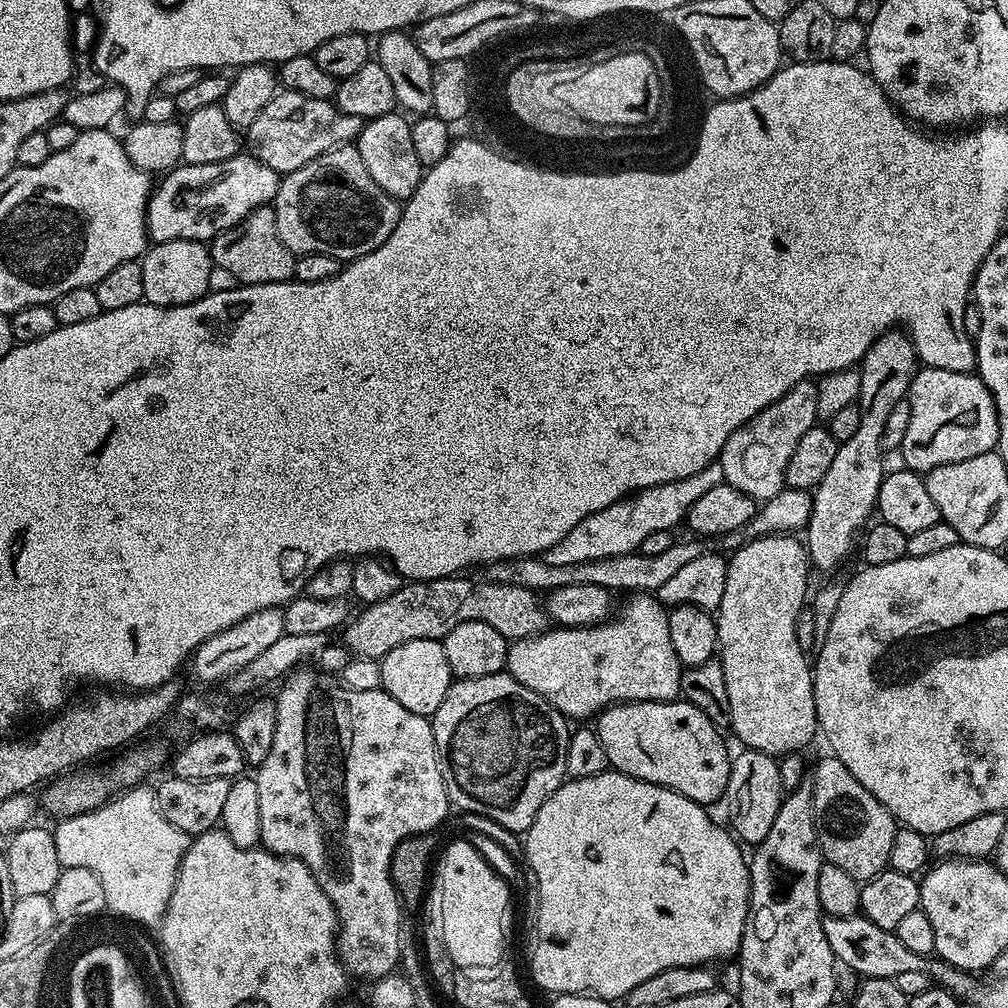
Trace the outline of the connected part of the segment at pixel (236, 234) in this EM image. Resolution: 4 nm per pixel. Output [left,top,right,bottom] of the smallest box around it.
[210,206,296,284]

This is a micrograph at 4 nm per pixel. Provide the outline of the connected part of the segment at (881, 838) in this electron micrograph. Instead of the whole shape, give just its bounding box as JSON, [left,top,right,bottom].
[810,754,898,881]

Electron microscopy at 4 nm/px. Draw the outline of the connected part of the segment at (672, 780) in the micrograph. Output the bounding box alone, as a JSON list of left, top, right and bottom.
[594,700,732,806]

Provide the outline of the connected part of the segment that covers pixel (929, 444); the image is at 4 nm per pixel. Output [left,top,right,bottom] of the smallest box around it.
[898,367,1000,474]

